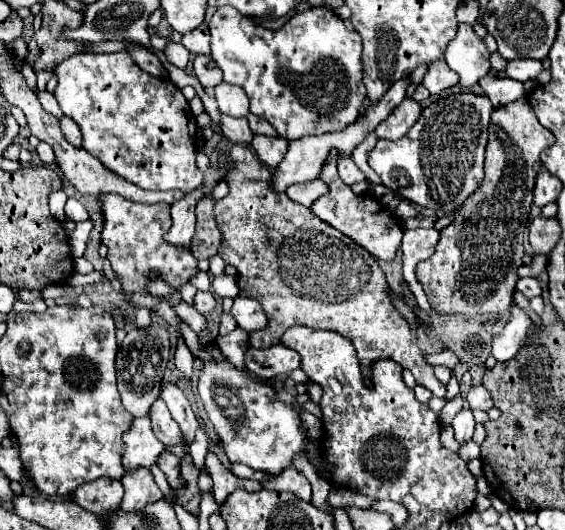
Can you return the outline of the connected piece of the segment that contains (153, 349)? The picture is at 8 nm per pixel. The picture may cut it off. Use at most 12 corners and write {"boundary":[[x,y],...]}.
{"boundary":[[127,332],[117,388],[133,416],[147,416],[171,358],[169,334]]}

